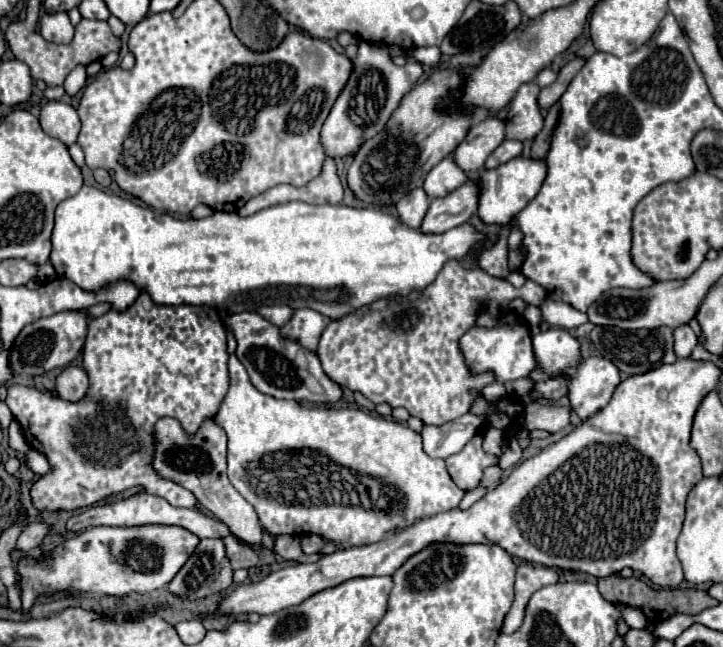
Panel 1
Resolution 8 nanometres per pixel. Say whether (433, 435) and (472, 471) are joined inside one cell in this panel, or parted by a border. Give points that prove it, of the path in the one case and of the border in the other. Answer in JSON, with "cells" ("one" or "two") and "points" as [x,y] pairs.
{"cells":"two","points":[[445,459],[460,452],[482,430]]}

